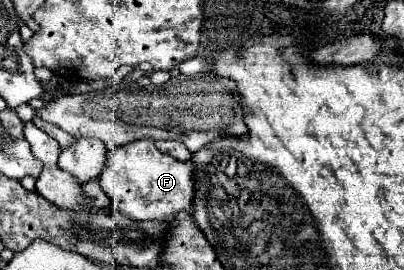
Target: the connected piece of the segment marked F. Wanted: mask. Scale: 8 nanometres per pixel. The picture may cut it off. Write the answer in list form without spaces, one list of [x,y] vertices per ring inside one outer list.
[[[139,139],[129,145],[123,145],[119,149],[111,149],[107,153],[105,167],[99,175],[99,185],[105,191],[105,195],[111,199],[111,205],[131,219],[173,221],[173,217],[179,215],[181,211],[185,211],[185,213],[189,213],[189,217],[193,217],[193,213],[191,213],[191,201],[195,201],[193,171],[195,171],[195,167],[191,165],[191,161],[175,161],[171,155],[161,153],[151,139]]]

